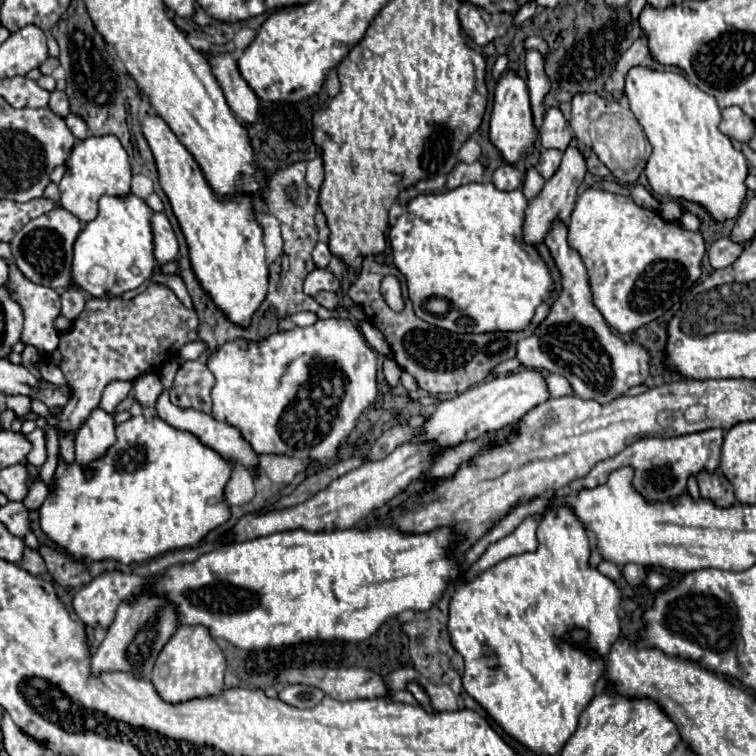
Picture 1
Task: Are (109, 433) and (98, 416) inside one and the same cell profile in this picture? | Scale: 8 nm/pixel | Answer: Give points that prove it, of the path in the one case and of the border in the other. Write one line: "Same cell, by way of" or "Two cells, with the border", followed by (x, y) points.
Same cell, by way of (109, 428)

